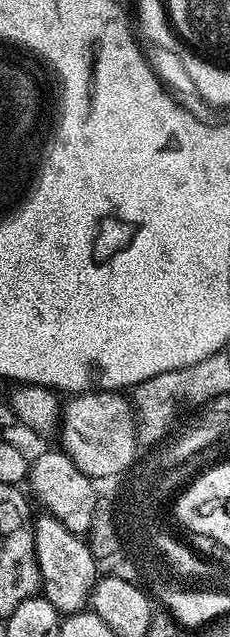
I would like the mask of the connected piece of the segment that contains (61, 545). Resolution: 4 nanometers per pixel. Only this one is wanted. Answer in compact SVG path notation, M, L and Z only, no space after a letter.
M49 516L34 518L34 551L42 573L41 593L59 612L67 616L81 611L90 601L90 593L100 573L89 546L79 535L68 532L60 520Z

